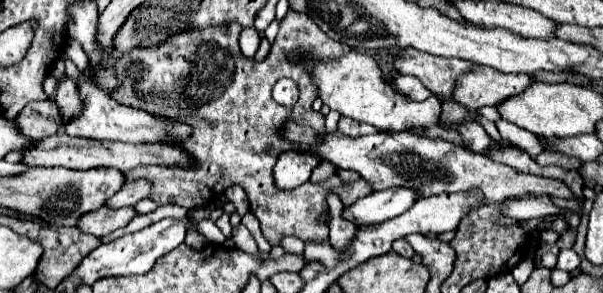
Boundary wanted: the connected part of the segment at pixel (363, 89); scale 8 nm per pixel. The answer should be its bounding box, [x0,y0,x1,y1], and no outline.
[313,51,439,131]

